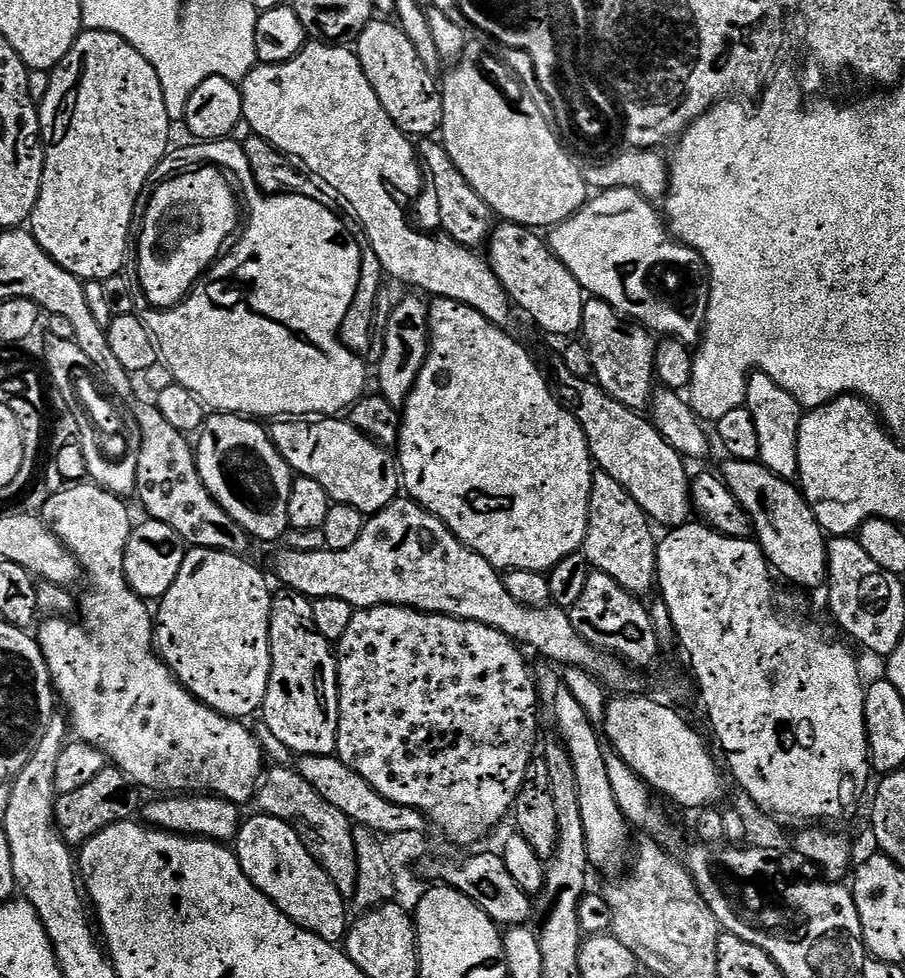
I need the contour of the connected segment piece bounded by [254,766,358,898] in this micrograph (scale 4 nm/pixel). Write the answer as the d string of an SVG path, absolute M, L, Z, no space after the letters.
M295 767L267 769L262 783L254 797L259 811L266 816L287 820L292 829L299 834L306 850L326 870L330 882L338 886L338 894L351 898L354 886L358 886L358 854L354 850L353 822L348 816L322 798L310 782L299 775Z

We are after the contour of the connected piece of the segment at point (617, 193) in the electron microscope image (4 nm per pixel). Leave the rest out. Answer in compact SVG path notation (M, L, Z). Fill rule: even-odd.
M619 188L593 195L570 219L551 229L546 243L589 297L604 300L628 318L640 312L644 272L648 272L656 260L688 264L688 260L700 257L668 231L657 205L638 194L635 188Z

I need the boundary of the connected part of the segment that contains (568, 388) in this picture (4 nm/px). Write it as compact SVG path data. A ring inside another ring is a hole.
M556 354L552 364L559 383L557 399L582 426L593 463L620 482L653 523L672 528L687 523L692 516L691 479L680 453L662 438L645 415L610 397L595 381L570 374L561 355Z

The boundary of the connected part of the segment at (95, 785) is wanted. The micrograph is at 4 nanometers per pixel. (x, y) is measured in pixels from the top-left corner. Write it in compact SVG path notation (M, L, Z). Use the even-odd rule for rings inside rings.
M106 766L98 774L98 778L86 782L82 790L70 790L70 794L65 796L57 795L56 827L60 829L61 838L69 846L79 846L111 824L133 819L141 811L145 800L145 793L126 773L118 767Z

